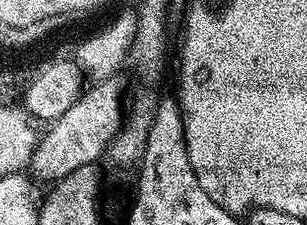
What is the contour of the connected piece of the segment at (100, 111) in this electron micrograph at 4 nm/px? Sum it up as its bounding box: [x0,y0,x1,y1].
[30,74,126,181]

